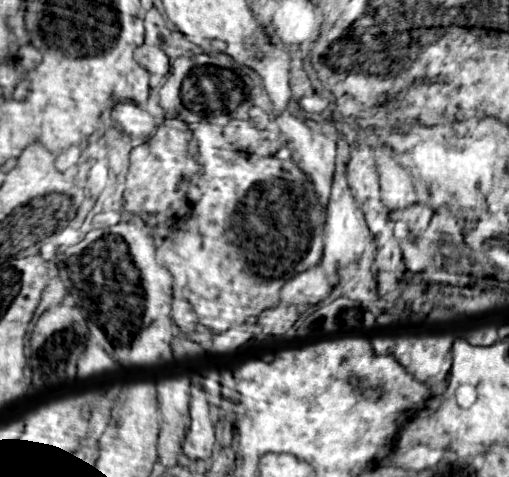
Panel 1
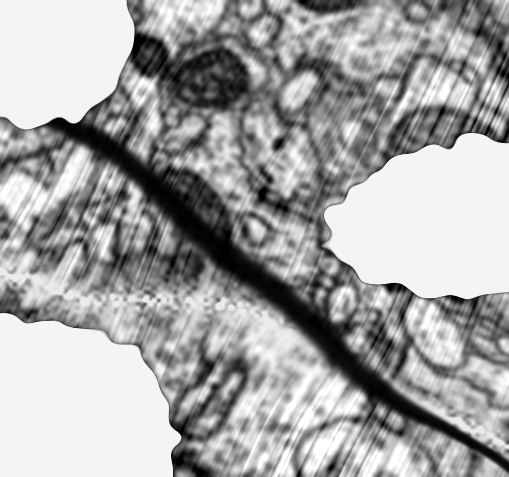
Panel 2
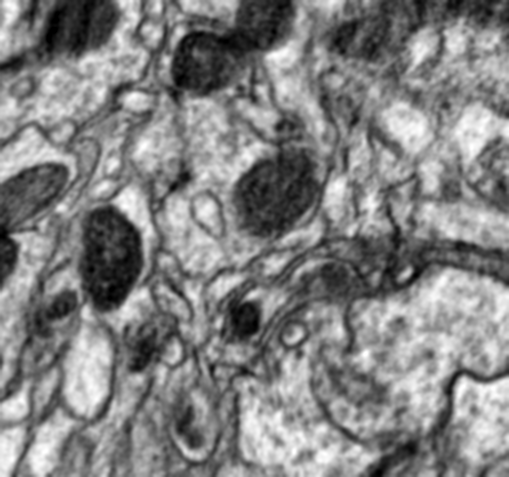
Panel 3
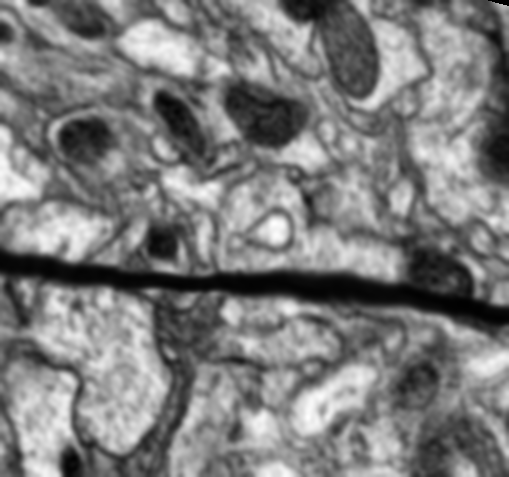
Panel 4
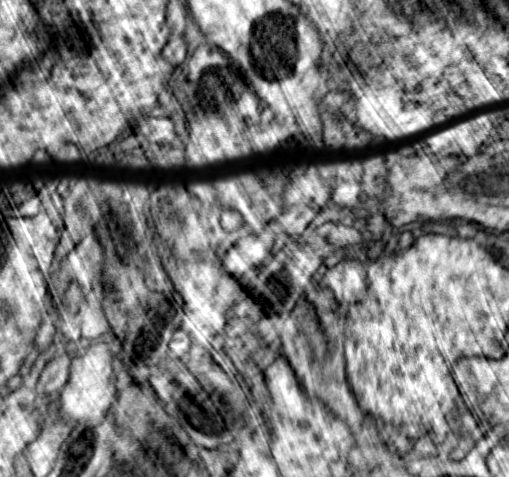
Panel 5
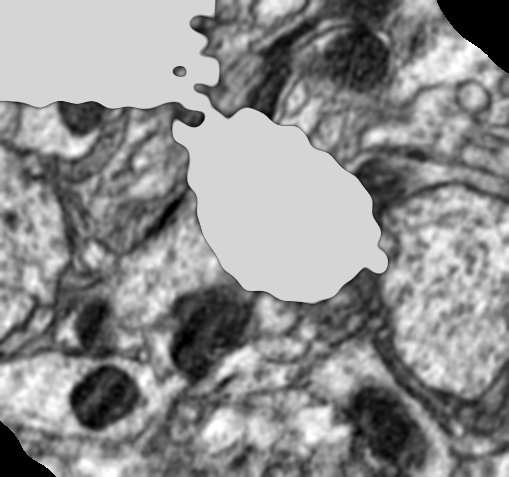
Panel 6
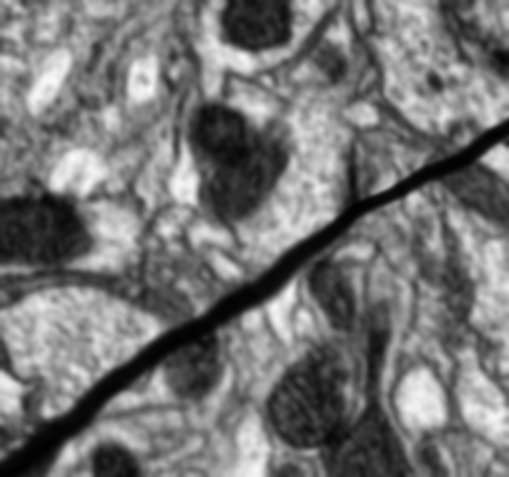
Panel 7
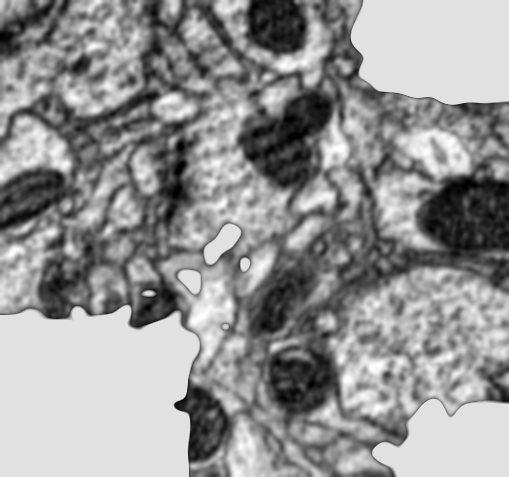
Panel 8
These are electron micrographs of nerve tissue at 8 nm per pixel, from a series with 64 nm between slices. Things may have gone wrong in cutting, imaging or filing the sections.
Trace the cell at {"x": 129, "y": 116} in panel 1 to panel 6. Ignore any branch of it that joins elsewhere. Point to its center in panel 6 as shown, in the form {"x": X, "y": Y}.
{"x": 96, "y": 255}

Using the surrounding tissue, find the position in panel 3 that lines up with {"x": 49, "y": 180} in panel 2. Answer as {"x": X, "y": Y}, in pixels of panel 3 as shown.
{"x": 440, "y": 132}

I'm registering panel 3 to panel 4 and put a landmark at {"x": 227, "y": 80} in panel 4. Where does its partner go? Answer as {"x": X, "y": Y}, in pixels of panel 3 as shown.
{"x": 95, "y": 305}

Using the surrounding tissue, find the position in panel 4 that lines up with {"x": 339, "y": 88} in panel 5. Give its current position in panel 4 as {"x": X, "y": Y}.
{"x": 403, "y": 355}

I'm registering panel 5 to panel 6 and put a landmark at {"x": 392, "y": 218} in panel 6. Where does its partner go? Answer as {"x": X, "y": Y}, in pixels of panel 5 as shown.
{"x": 345, "y": 315}

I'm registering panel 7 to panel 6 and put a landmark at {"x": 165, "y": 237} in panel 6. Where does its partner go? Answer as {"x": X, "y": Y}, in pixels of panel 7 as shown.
{"x": 339, "y": 181}

